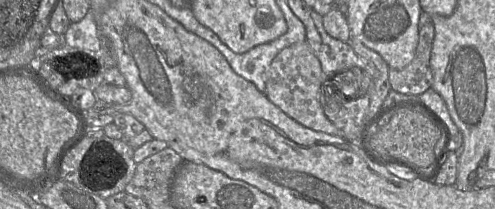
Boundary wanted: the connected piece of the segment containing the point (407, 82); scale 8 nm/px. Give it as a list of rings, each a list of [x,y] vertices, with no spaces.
[[[432,19],[419,30],[415,56],[410,64],[402,70],[389,69],[391,89],[402,94],[421,95],[431,88],[433,75],[430,56],[435,35]]]

